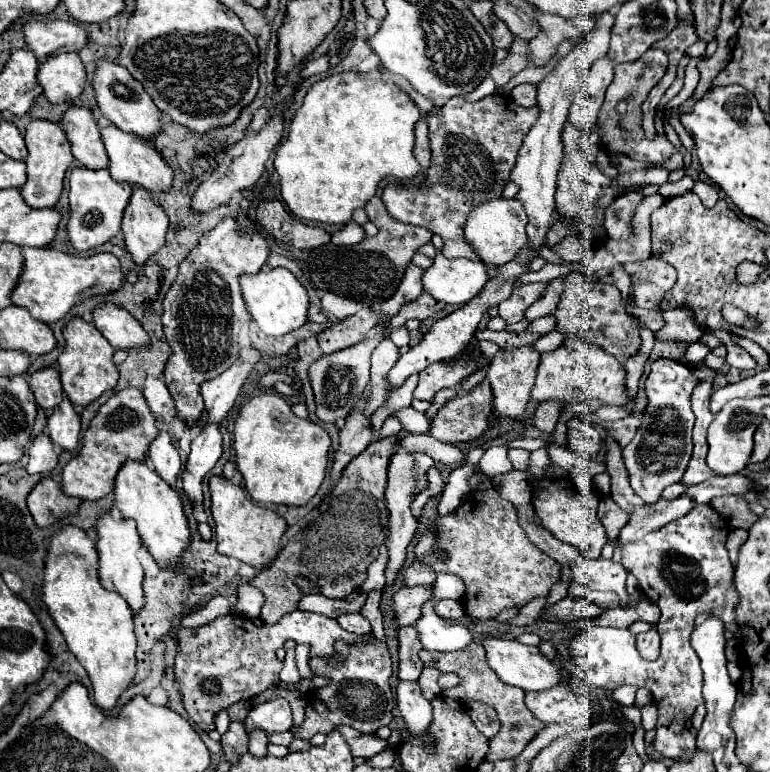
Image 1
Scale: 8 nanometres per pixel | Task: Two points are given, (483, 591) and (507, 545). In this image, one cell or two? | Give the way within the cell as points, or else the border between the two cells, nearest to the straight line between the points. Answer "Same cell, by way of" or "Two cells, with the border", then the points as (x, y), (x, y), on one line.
Same cell, by way of (490, 591)

